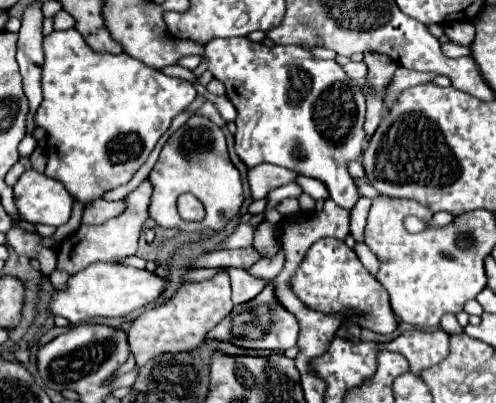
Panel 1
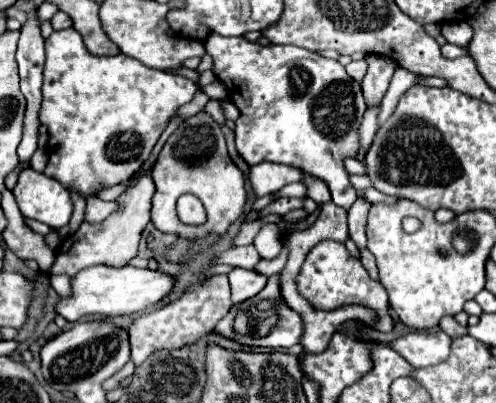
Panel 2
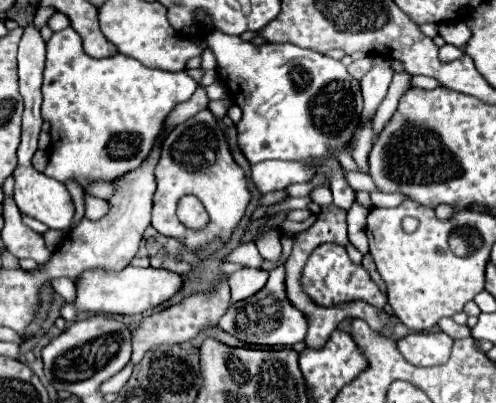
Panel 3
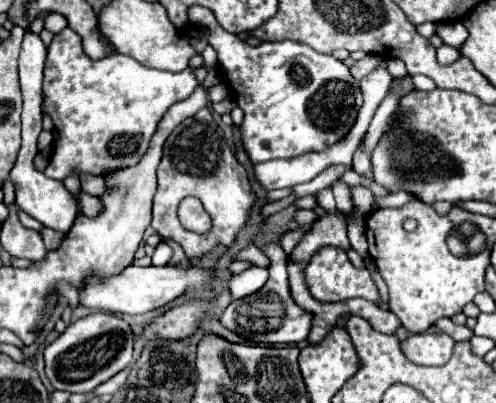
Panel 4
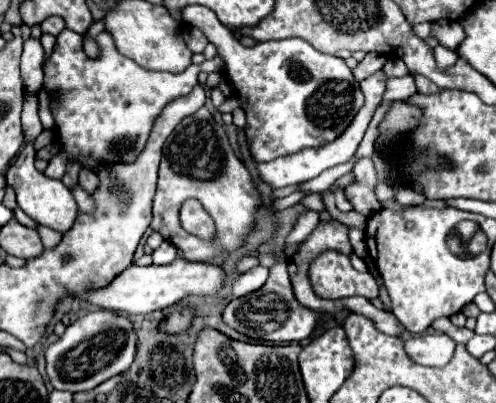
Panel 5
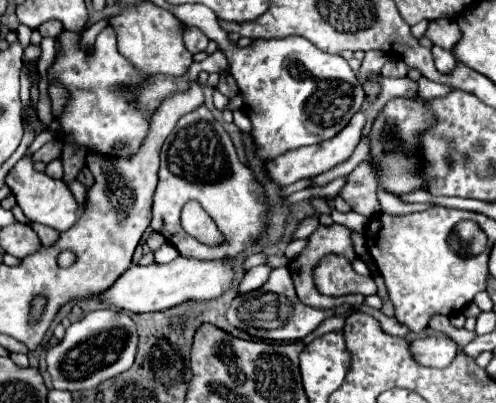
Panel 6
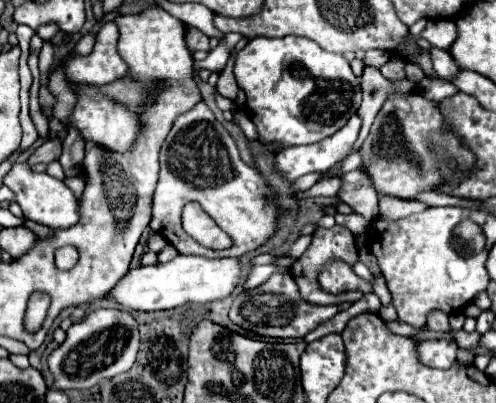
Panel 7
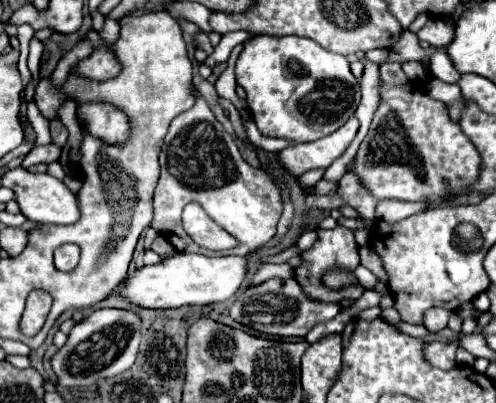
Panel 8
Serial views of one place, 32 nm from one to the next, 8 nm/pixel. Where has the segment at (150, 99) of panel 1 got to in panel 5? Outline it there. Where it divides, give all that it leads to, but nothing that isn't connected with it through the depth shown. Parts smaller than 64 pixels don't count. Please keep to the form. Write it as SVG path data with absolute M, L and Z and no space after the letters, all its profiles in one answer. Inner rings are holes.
M70 29L62 30L44 64L44 90L50 96L50 112L58 132L58 154L44 170L50 178L60 180L66 174L68 162L78 162L86 170L98 170L100 164L132 164L144 150L164 106L190 94L198 84L196 76L200 70L222 70L218 56L200 66L190 64L180 74L146 70L116 52L114 40L106 32L98 36L98 44L102 50L100 58L89 58L83 50L82 36Z

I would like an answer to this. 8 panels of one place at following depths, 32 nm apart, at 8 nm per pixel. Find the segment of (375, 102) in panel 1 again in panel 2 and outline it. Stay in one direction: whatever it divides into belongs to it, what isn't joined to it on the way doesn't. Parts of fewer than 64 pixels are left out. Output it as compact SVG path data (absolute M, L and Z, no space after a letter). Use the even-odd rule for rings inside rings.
M380 106L370 107L364 114L364 118L360 127L360 152L358 152L358 160L364 158L364 152L367 152L373 142L374 136L378 130L378 114Z

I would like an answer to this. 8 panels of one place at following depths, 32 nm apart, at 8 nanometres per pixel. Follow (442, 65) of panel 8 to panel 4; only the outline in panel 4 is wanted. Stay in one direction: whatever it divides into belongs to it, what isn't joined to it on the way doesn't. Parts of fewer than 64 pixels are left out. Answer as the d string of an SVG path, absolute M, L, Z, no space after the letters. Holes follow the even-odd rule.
M440 46L438 48L438 60L440 60L440 64L452 64L454 60L458 60L462 54L460 54L460 50L458 48L452 48L452 46Z

